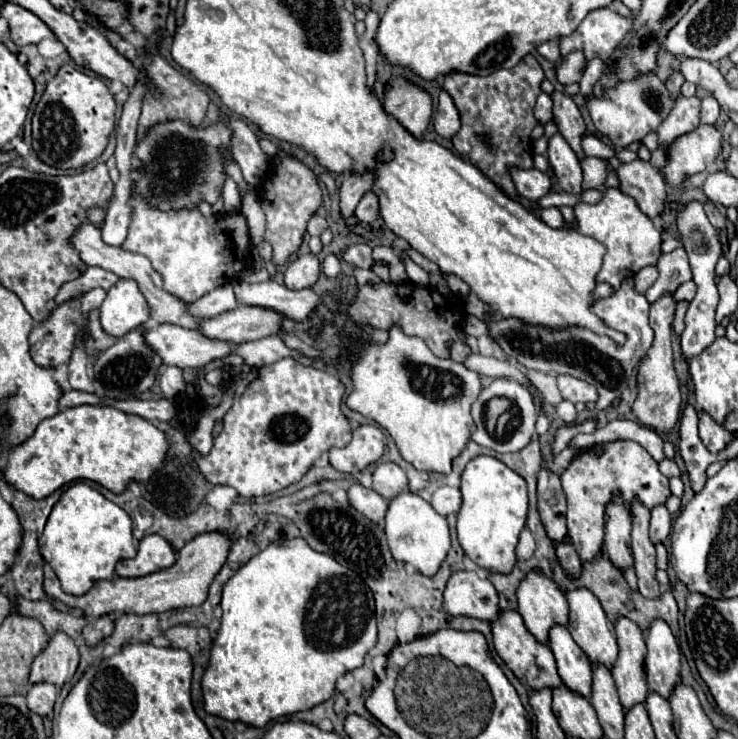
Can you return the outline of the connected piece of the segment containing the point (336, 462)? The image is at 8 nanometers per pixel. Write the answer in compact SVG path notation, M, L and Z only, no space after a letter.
M360 426L352 434L352 442L344 448L330 450L330 464L344 474L356 474L374 464L384 454L384 434L376 426Z

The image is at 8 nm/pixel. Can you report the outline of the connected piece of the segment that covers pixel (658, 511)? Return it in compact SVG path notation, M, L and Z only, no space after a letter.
M656 506L652 510L652 518L650 518L650 540L652 544L660 544L666 542L670 528L672 528L672 516L666 510L666 506Z

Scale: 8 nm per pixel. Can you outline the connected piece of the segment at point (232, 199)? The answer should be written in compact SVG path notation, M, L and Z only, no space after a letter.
M226 176L222 190L224 190L224 192L222 192L224 208L226 208L228 212L236 212L238 206L240 206L240 196L238 196L238 186L236 186L236 182L234 182L230 176Z

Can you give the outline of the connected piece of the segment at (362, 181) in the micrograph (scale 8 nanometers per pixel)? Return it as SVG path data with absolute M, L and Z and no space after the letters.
M348 174L340 186L340 210L342 218L350 218L360 202L360 198L372 188L374 176L372 174Z

